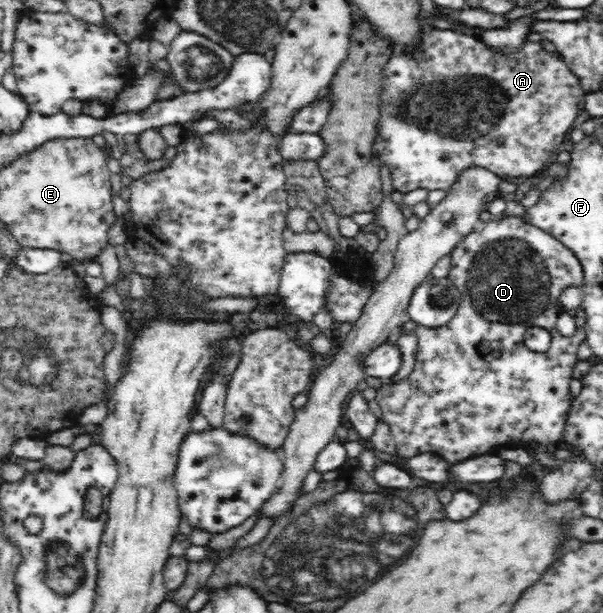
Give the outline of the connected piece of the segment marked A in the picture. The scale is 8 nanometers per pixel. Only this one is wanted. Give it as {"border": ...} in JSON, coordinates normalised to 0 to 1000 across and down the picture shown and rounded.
{"border":[[[705,38],[703,47],[703,88],[693,95],[675,96],[673,91],[648,91],[633,119],[633,145],[629,157],[629,202],[625,202],[625,222],[620,233],[620,254],[629,263],[629,271],[638,268],[648,282],[650,307],[657,320],[673,313],[706,307],[708,310],[738,310],[756,295],[758,285],[774,272],[804,272],[829,289],[861,289],[897,284],[899,279],[919,259],[932,243],[932,233],[957,196],[960,166],[967,166],[962,157],[970,155],[957,124],[944,116],[937,100],[924,85],[914,88],[904,83],[896,70],[876,67],[859,85],[851,88],[828,88],[818,80],[798,70],[788,59],[773,59],[751,49],[728,49]]]}

